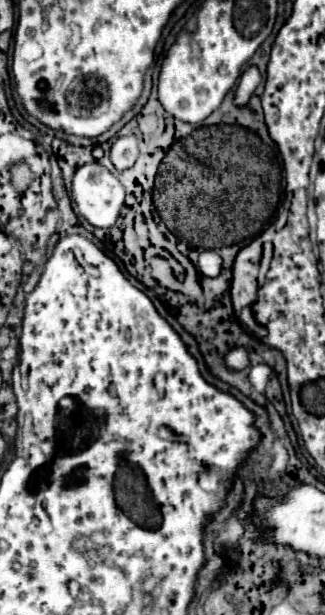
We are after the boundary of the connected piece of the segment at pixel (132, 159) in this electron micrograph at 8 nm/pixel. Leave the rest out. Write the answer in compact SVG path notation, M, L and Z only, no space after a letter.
M118 137L112 145L110 159L118 171L126 171L136 163L138 153L138 141L134 137Z

